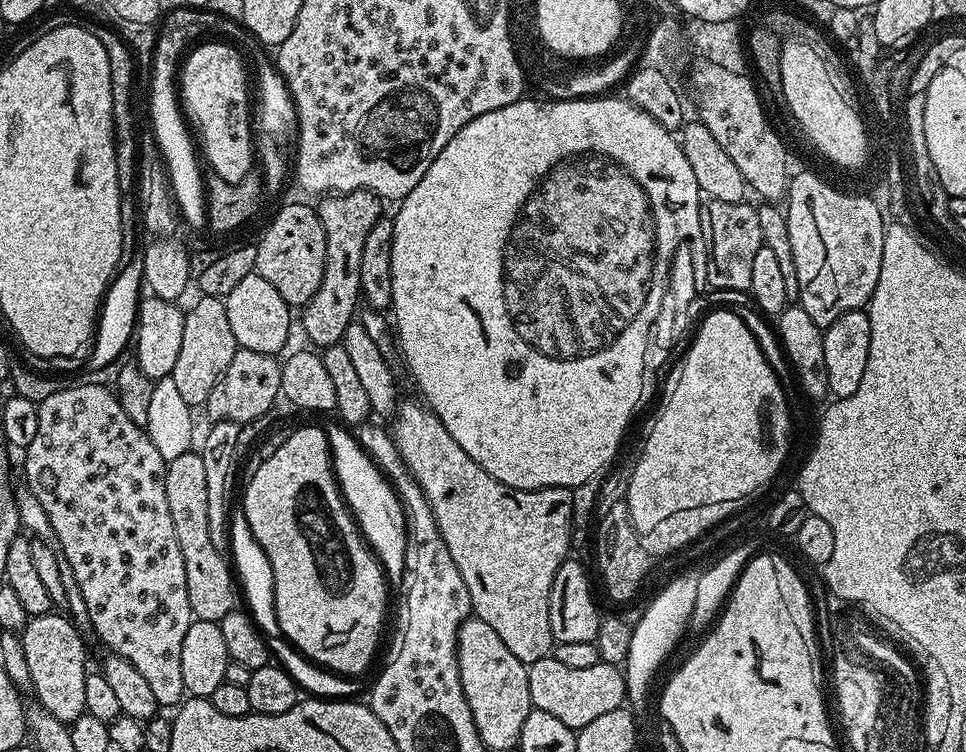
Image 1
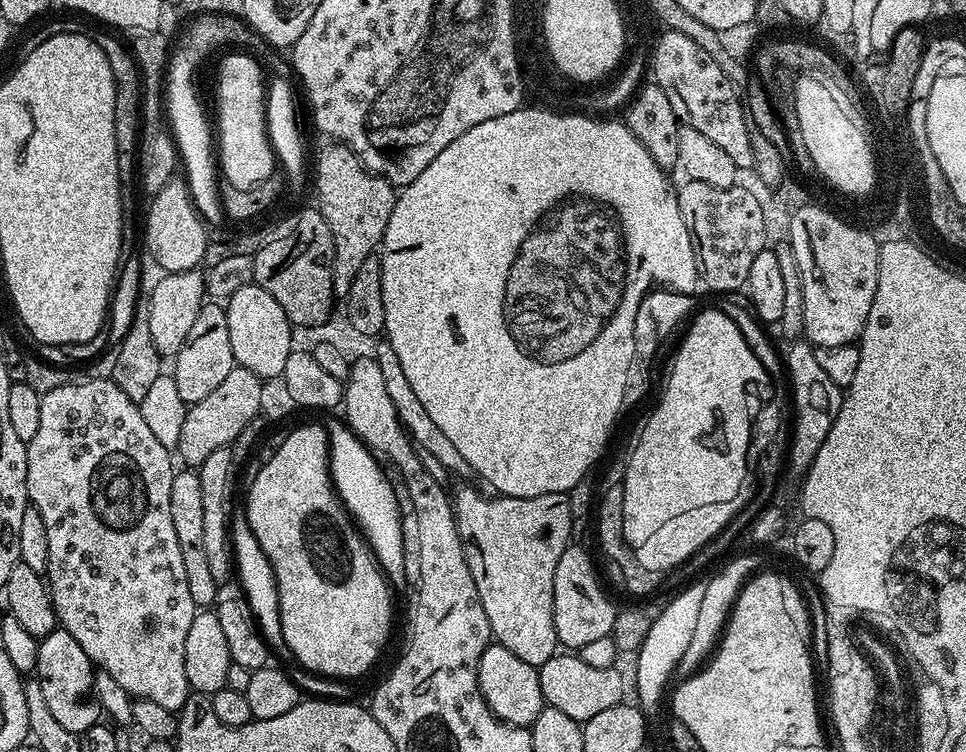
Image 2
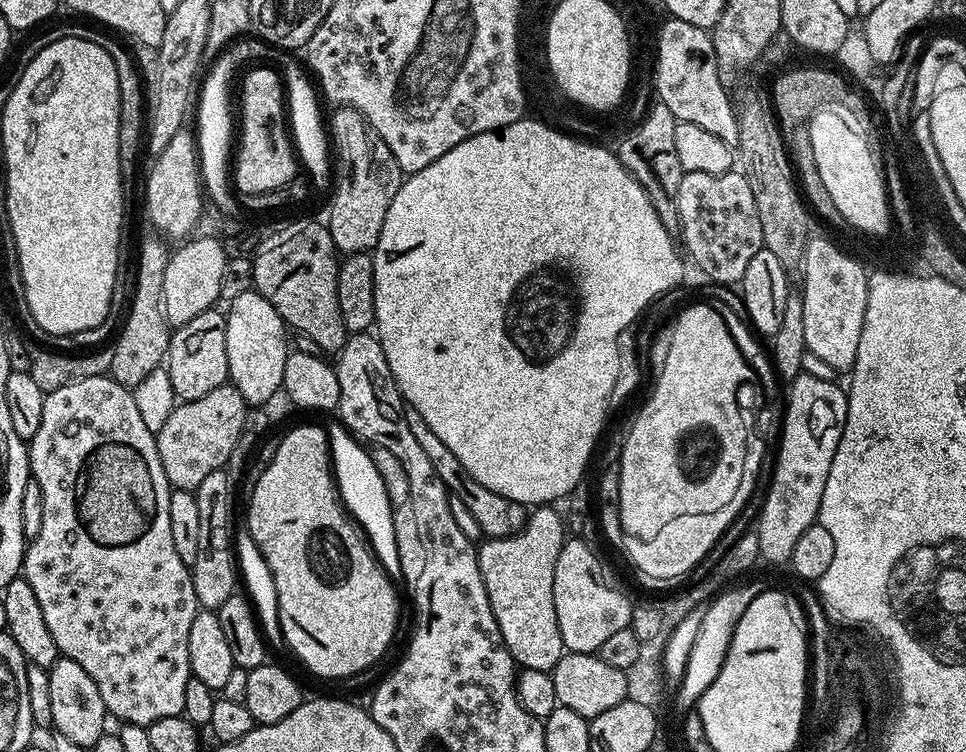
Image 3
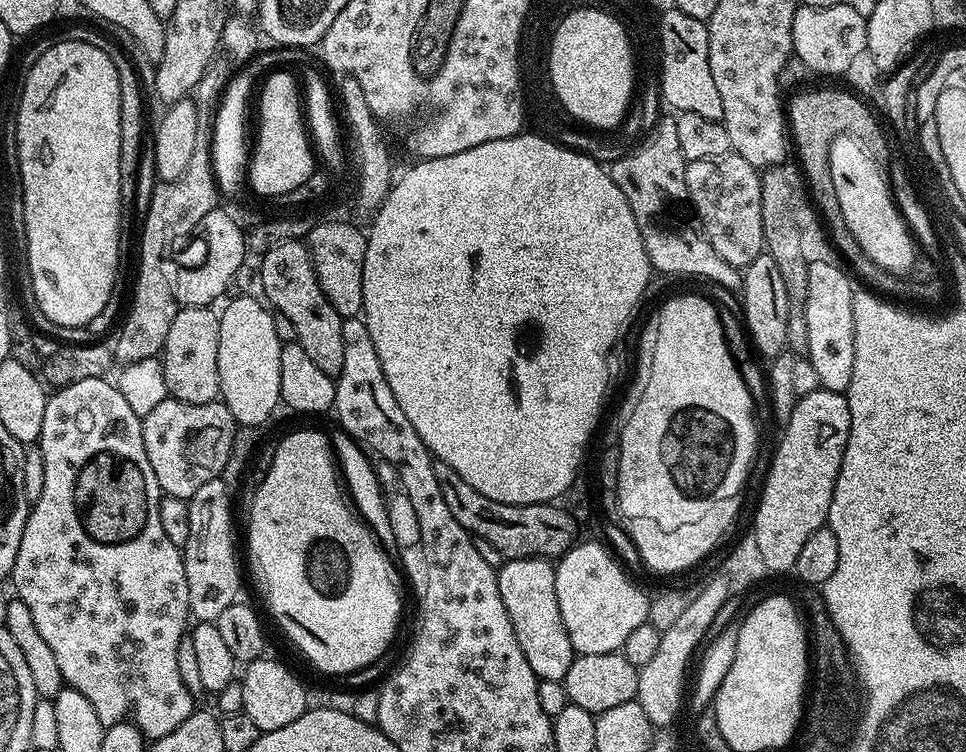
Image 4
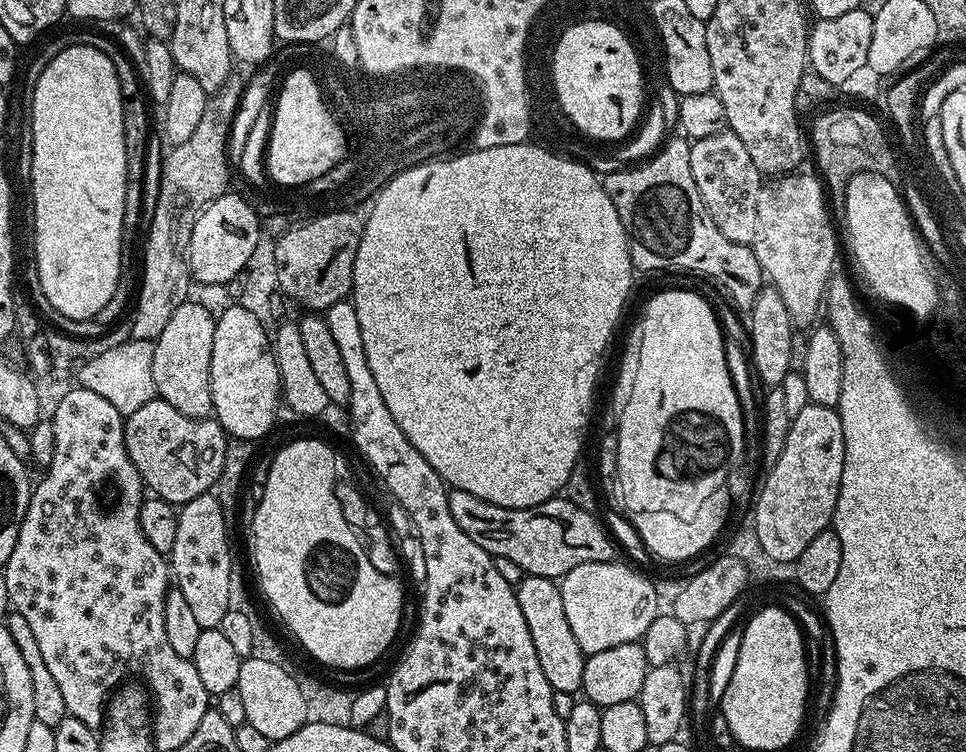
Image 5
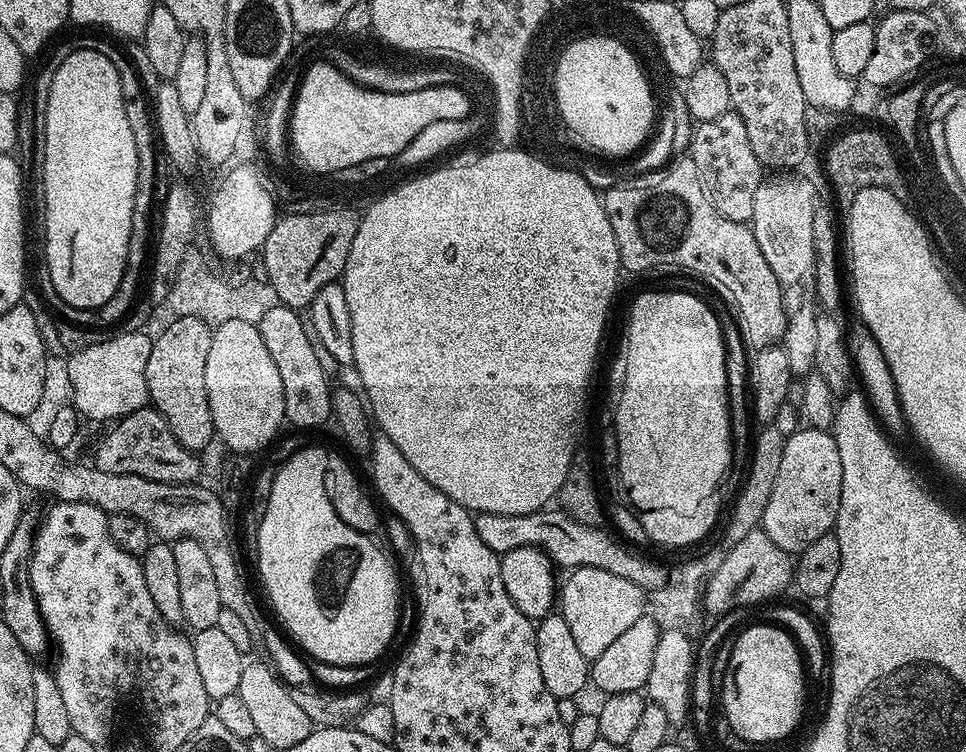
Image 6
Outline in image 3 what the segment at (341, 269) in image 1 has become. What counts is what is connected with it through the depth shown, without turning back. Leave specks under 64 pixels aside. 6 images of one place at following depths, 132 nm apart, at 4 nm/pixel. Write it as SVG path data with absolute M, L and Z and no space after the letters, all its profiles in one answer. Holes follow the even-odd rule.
M336 106L331 109L332 117L327 117L326 129L334 149L334 187L331 189L332 205L328 208L326 227L337 253L354 252L371 253L378 242L378 234L382 234L382 222L386 222L386 210L390 210L390 202L394 202L394 194L398 194L402 183L402 173L394 154L390 154L390 146L382 142L380 135L366 122L366 118L357 108Z

